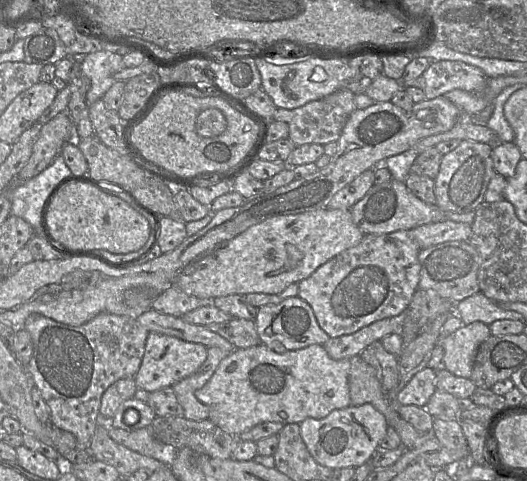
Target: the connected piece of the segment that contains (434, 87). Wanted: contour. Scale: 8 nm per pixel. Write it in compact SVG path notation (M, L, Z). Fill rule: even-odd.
M451 60L432 62L422 76L425 80L424 92L427 99L444 96L455 89L480 93L488 79L478 67Z

